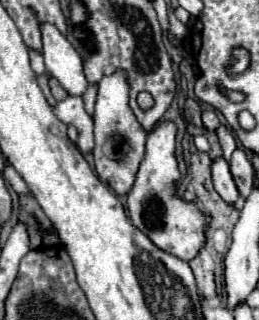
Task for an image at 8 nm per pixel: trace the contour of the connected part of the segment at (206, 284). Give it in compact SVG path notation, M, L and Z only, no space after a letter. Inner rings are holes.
M199 256L193 258L193 260L189 262L189 266L193 268L193 274L195 274L199 292L203 292L203 296L207 296L207 298L213 298L213 296L217 298L217 290L215 290L215 282L213 282L213 272L205 272L205 270L201 268L201 258L199 258Z

